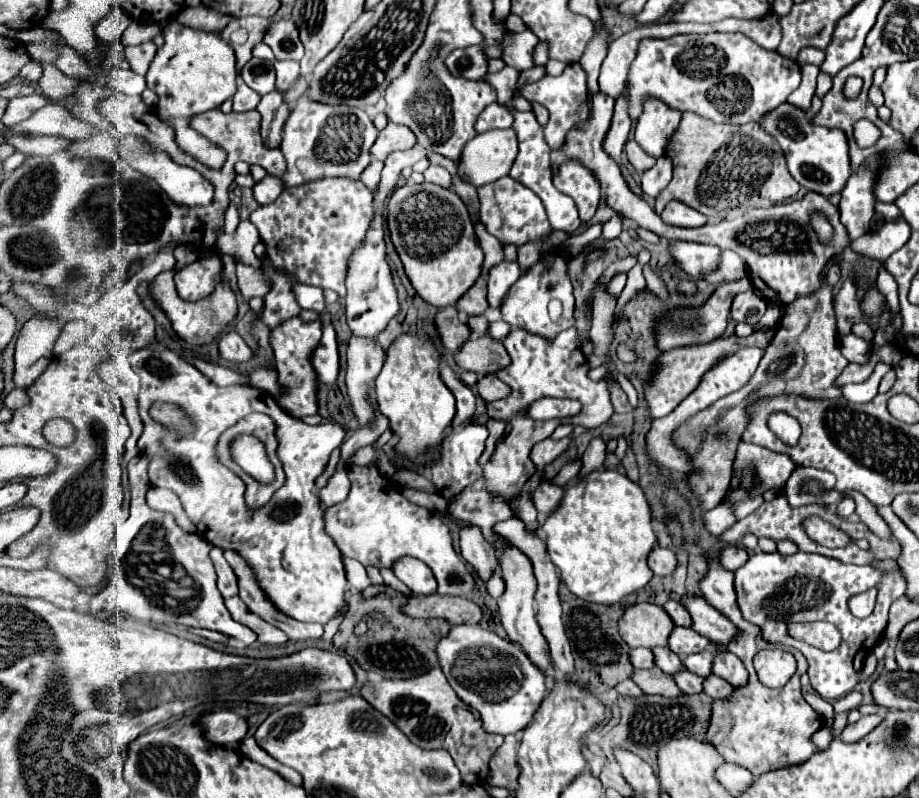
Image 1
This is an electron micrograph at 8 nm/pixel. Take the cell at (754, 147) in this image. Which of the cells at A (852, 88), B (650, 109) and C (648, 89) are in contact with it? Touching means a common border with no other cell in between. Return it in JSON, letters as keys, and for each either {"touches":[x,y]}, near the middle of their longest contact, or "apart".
{"A":"apart","B":{"touches":[673,133]},"C":{"touches":[717,121]}}

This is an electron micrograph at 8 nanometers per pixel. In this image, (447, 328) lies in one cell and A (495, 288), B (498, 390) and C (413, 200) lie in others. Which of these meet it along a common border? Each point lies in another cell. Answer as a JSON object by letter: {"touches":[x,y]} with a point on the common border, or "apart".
{"A":"apart","B":"apart","C":{"touches":[446,306]}}

